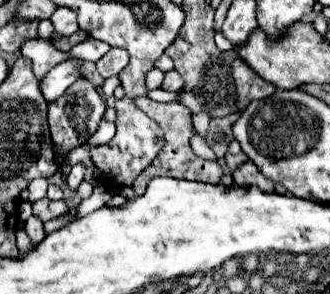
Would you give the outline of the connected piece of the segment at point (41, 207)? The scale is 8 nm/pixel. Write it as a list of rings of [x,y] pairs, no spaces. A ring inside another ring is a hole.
[[[40,199],[40,201],[36,201],[34,203],[34,207],[32,207],[32,213],[36,215],[36,217],[40,217],[42,221],[50,221],[50,219],[54,219],[54,217],[60,217],[60,215],[64,215],[68,211],[68,207],[66,207],[66,203],[64,201],[50,201],[50,199]]]

